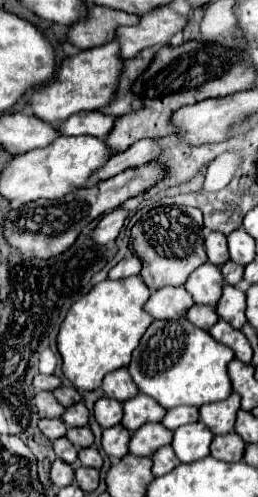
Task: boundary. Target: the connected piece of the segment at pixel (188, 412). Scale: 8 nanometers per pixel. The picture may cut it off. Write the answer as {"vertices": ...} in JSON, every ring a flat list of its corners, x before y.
{"vertices":[[177,406,177,408,171,408,167,410,167,414,163,416,161,424,169,430,175,430,183,424,191,424,191,422,197,422,199,418,199,410,195,406]]}

